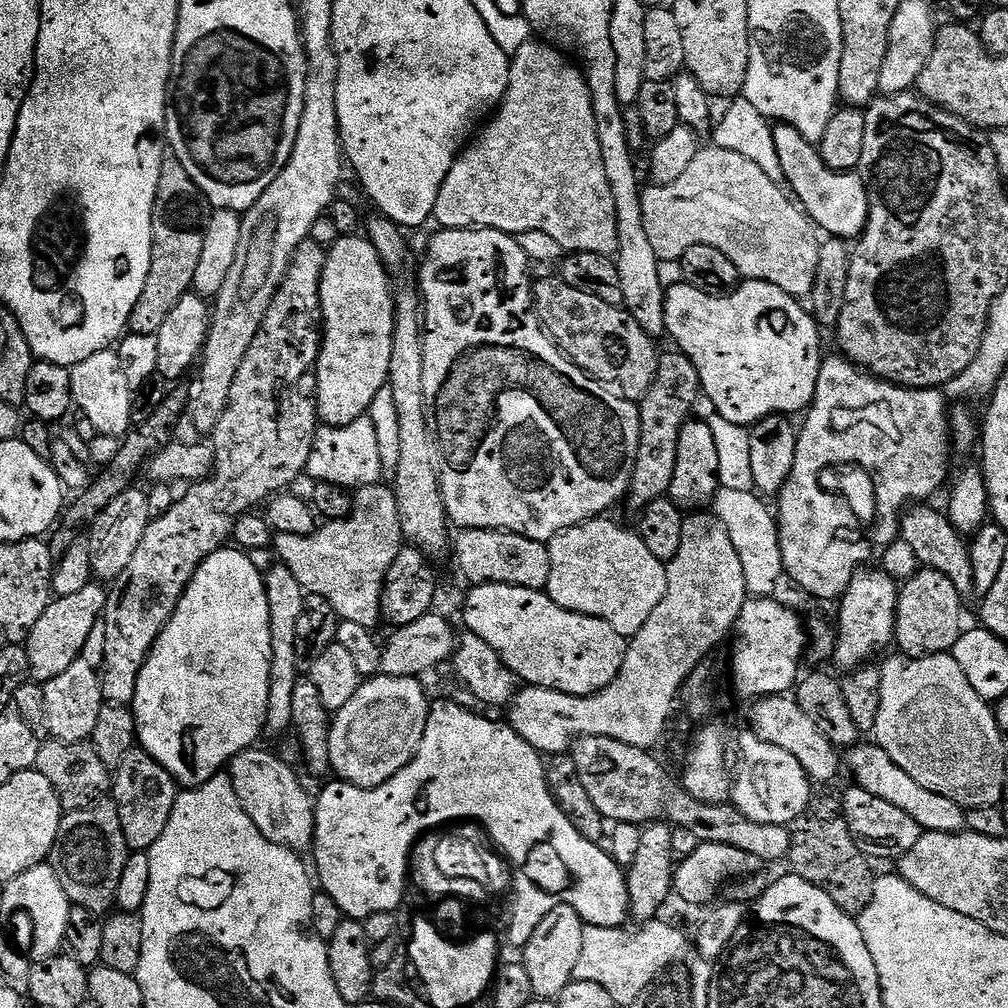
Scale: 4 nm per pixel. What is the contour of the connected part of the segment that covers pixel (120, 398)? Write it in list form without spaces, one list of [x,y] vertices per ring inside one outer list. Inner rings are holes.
[[[115,351],[90,354],[86,362],[78,362],[71,367],[72,398],[79,415],[94,422],[101,436],[123,437],[133,427],[132,398],[134,389],[122,374],[122,362]]]

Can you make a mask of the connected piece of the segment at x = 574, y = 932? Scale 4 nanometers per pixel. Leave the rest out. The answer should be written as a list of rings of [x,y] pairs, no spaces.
[[[559,904],[538,922],[538,930],[530,934],[530,942],[522,949],[522,963],[530,974],[533,997],[555,1001],[566,986],[573,981],[574,966],[582,951],[582,934],[586,925],[584,919],[569,904]]]

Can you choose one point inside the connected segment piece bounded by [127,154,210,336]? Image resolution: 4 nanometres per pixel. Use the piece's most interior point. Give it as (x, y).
(180, 220)

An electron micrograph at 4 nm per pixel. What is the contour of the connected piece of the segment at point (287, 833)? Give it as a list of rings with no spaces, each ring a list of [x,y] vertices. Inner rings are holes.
[[[253,746],[239,752],[226,769],[232,781],[238,802],[250,814],[254,826],[262,830],[266,838],[281,844],[294,852],[307,853],[316,838],[316,805],[313,793],[304,789],[300,776],[284,760],[279,760],[272,752],[261,746]]]

